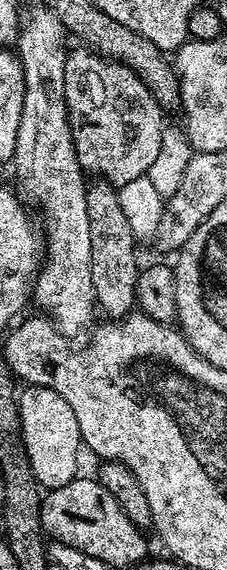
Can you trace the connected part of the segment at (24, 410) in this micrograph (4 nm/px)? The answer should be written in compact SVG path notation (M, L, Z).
M25 385L19 391L20 436L28 453L30 468L45 491L62 488L77 477L76 453L82 450L78 420L66 400L51 385Z

